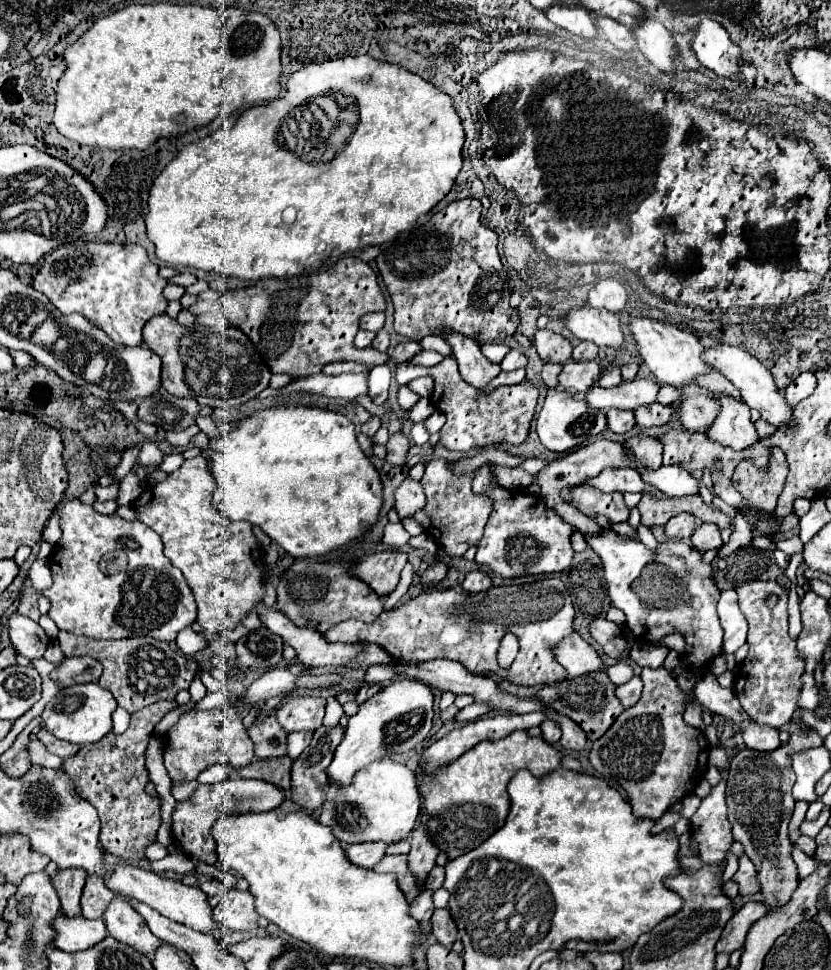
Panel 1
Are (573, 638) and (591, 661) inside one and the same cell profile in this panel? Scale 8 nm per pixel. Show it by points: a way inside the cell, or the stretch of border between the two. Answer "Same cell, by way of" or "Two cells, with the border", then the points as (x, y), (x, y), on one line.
Same cell, by way of (581, 649)

